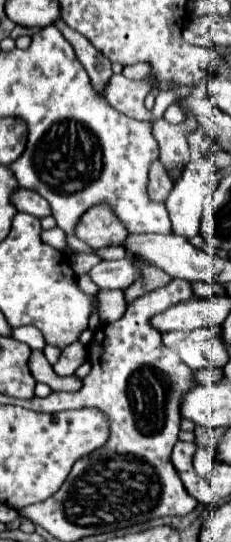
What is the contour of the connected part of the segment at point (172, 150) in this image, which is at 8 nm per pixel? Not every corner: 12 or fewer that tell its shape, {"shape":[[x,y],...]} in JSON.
{"shape":[[153,121],[159,159],[167,173],[189,163],[187,133],[199,123]]}

